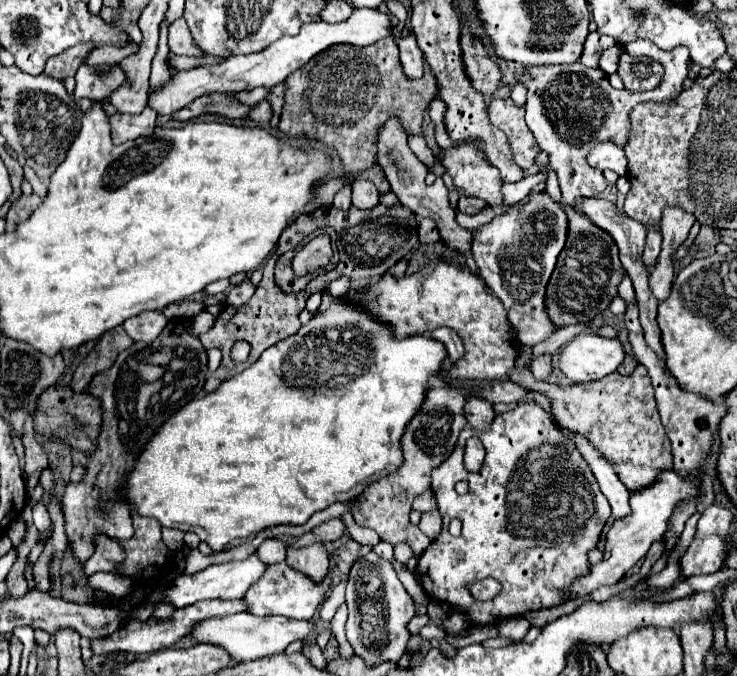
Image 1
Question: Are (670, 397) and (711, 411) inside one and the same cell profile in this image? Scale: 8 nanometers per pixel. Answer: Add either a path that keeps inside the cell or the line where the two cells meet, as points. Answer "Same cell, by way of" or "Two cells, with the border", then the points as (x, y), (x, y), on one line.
Same cell, by way of (688, 416)

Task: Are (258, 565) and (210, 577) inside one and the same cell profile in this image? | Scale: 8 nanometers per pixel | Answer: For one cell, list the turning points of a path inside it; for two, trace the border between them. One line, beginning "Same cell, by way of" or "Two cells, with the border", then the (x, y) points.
Same cell, by way of (234, 574)

